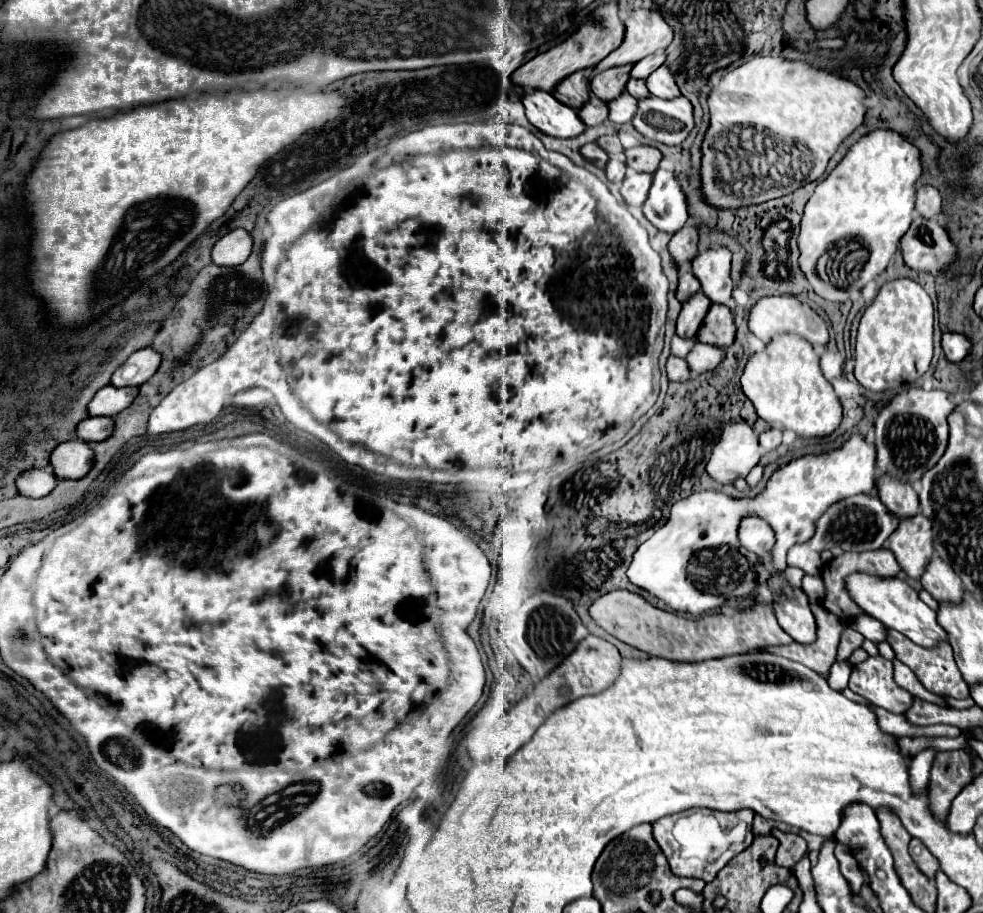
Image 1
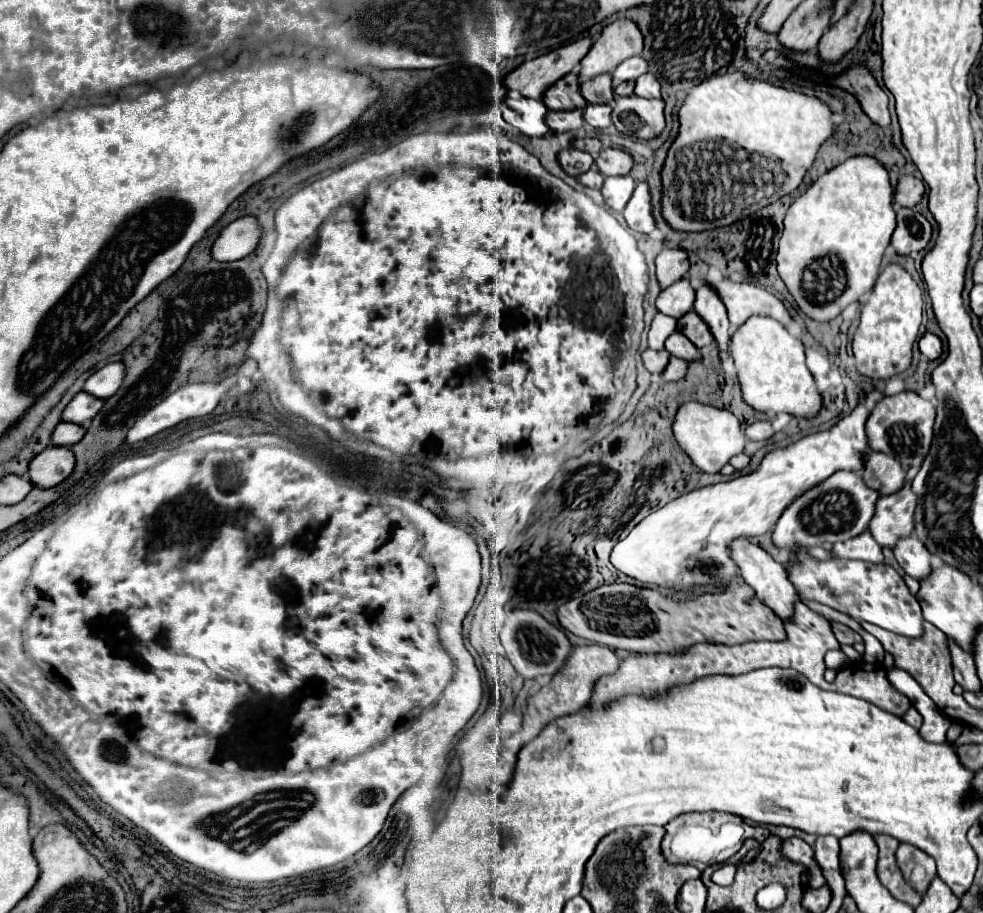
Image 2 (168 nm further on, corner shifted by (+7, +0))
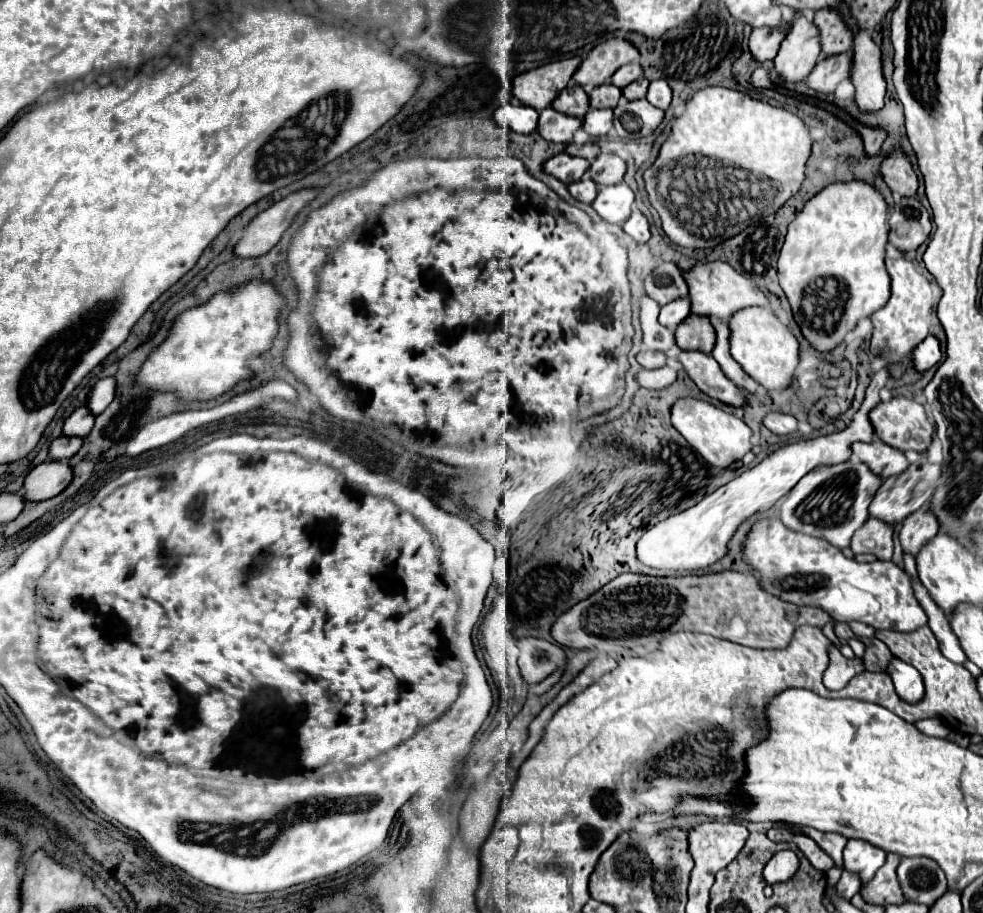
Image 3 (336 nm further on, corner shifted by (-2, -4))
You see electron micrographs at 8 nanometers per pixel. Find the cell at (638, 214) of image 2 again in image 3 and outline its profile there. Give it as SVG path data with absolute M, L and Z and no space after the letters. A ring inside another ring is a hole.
M637 208L631 212L629 220L623 224L623 232L629 234L635 242L641 242L641 244L645 244L645 242L651 238L647 218L645 218Z

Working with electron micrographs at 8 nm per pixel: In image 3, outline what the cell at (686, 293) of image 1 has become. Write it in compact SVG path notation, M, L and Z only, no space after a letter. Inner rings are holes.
M679 298L679 302L669 302L667 306L661 306L659 324L663 324L669 330L675 330L683 322L683 318L687 318L689 306L689 298Z

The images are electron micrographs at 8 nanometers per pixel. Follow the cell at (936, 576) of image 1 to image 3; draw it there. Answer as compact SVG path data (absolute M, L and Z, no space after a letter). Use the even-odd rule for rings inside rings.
M925 504L915 514L909 514L901 524L899 540L903 550L915 556L921 550L921 546L927 544L937 534L937 530L939 530L939 520L931 512L929 504Z

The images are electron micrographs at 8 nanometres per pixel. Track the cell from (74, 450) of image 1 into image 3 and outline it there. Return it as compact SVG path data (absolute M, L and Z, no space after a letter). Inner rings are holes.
M47 460L35 466L23 482L23 500L27 502L43 502L65 490L71 482L71 468L67 462Z

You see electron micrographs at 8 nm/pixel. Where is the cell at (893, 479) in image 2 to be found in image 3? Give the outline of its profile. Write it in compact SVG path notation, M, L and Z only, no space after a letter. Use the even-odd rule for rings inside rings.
M881 440L853 442L851 452L855 452L855 456L859 460L863 460L867 466L871 466L871 470L875 474L879 474L881 478L901 474L909 466L907 458L899 450L895 450L893 446L887 446Z

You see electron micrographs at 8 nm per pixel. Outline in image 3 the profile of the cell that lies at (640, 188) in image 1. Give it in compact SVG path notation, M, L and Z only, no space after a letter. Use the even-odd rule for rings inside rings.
M621 182L615 186L599 186L597 198L593 200L591 206L605 222L623 224L631 214L633 200L635 194L625 182Z

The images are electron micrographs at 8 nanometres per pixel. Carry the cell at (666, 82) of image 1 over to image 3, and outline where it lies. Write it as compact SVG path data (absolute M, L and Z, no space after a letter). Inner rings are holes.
M651 82L649 90L647 90L647 100L661 110L667 110L667 106L671 104L671 88L667 86L667 82Z

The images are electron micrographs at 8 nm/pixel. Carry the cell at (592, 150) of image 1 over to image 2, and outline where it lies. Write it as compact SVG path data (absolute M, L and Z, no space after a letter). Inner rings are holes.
M566 148L558 154L558 162L568 174L580 176L582 172L590 170L590 166L594 164L594 158L588 152L582 152L576 148Z

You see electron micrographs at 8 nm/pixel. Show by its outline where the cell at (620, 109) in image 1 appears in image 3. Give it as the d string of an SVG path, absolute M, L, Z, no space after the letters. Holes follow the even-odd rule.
M589 110L581 122L581 128L589 136L605 136L613 128L613 110Z

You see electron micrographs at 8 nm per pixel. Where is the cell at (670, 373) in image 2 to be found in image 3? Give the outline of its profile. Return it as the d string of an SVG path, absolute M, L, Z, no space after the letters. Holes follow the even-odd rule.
M663 366L657 370L639 370L639 374L635 374L635 380L641 388L651 388L651 390L661 390L665 386L669 386L671 382L675 382L677 370Z

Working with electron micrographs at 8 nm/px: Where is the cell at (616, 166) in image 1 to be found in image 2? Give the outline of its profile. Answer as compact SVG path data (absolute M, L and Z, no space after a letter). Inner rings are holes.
M592 166L588 172L580 174L578 180L580 180L584 186L588 186L588 188L602 188L602 184L604 184L604 176L598 172L596 166Z

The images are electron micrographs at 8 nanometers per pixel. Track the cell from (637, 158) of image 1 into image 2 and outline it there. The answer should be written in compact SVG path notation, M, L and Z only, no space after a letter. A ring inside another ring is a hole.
M606 148L596 158L596 164L604 176L626 176L634 164L634 158L620 148Z

